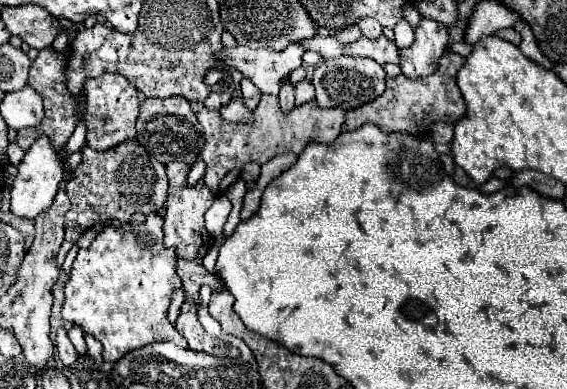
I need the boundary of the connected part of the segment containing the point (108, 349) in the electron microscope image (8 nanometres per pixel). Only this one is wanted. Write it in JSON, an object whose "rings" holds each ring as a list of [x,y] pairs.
{"rings":[[[149,214],[143,224],[125,224],[125,228],[115,228],[107,224],[103,232],[91,242],[87,250],[81,250],[71,266],[65,284],[65,304],[61,316],[73,324],[79,324],[87,334],[93,334],[103,344],[103,360],[117,362],[123,354],[137,350],[151,342],[169,340],[179,348],[187,348],[185,338],[167,320],[167,310],[173,292],[181,286],[175,272],[177,252],[174,247],[163,246],[163,220],[159,214]]]}

